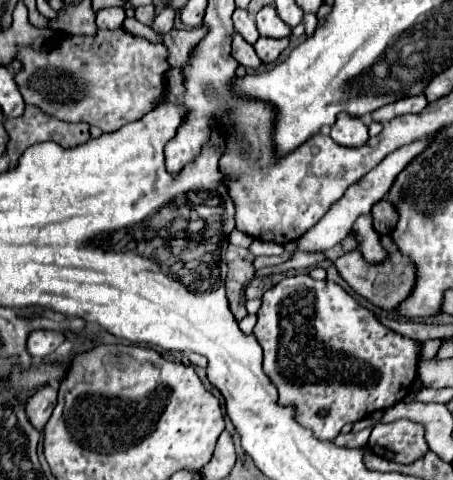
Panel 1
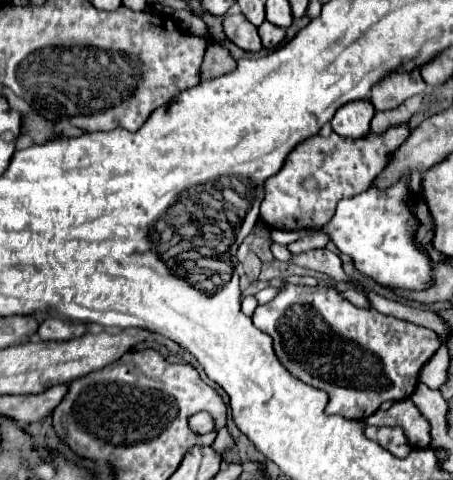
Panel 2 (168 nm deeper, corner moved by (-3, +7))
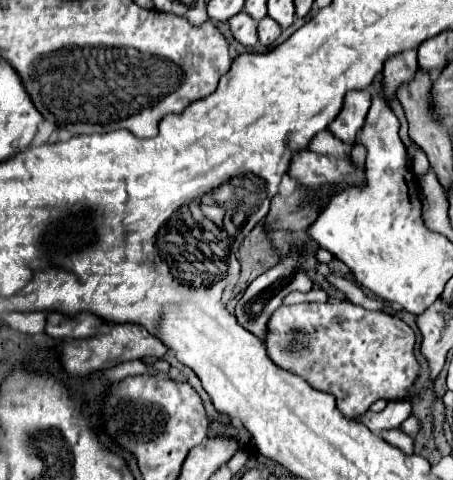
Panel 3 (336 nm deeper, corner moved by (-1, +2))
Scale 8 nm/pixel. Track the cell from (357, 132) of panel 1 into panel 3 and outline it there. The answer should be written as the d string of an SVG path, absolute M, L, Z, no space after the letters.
M359 90L359 92L351 92L345 96L343 108L339 112L339 116L331 122L329 130L343 140L345 144L353 146L357 140L357 132L363 126L363 120L367 116L367 110L371 106L371 94L367 90Z

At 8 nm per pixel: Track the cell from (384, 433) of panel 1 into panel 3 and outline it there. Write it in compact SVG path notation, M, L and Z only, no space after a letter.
M409 416L407 420L401 422L401 430L403 430L405 434L409 434L409 436L415 436L415 434L421 430L421 420L415 418L415 416Z

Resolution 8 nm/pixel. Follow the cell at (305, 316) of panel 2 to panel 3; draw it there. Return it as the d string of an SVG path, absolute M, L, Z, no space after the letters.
M325 302L325 304L295 304L279 306L267 322L265 346L269 358L303 380L307 380L315 390L329 392L337 398L337 408L349 420L361 416L369 410L375 400L405 400L413 382L419 376L419 362L415 358L417 334L397 316L385 312L371 312L351 302Z

